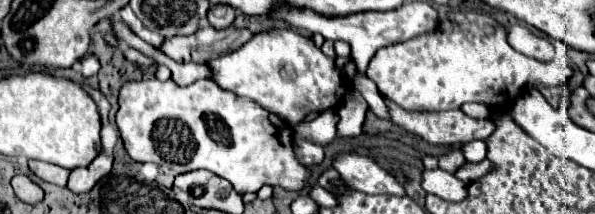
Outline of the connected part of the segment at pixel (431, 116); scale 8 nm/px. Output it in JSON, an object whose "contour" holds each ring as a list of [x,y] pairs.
{"contour":[[[386,101],[392,121],[404,131],[428,141],[430,145],[464,145],[474,139],[486,139],[494,131],[490,119],[470,119],[462,111],[444,113],[408,113],[398,105]]]}

